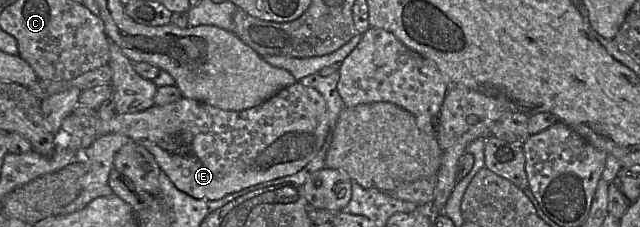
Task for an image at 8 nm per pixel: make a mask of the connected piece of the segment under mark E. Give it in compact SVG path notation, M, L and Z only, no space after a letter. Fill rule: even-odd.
M296 81L292 85L283 88L270 99L264 101L262 104L241 111L223 110L194 99L181 97L178 101L168 105L153 105L146 110L135 113L114 112L109 120L102 120L98 116L97 109L92 109L88 106L80 104L73 109L70 115L73 117L73 120L77 122L81 133L84 129L93 128L98 136L103 136L110 133L119 133L128 136L132 141L144 146L149 152L152 153L162 172L164 172L170 178L173 184L180 191L183 191L196 199L207 200L218 200L228 194L241 191L256 184L297 173L318 154L329 132L328 110L324 97L315 88L306 86L300 81Z

